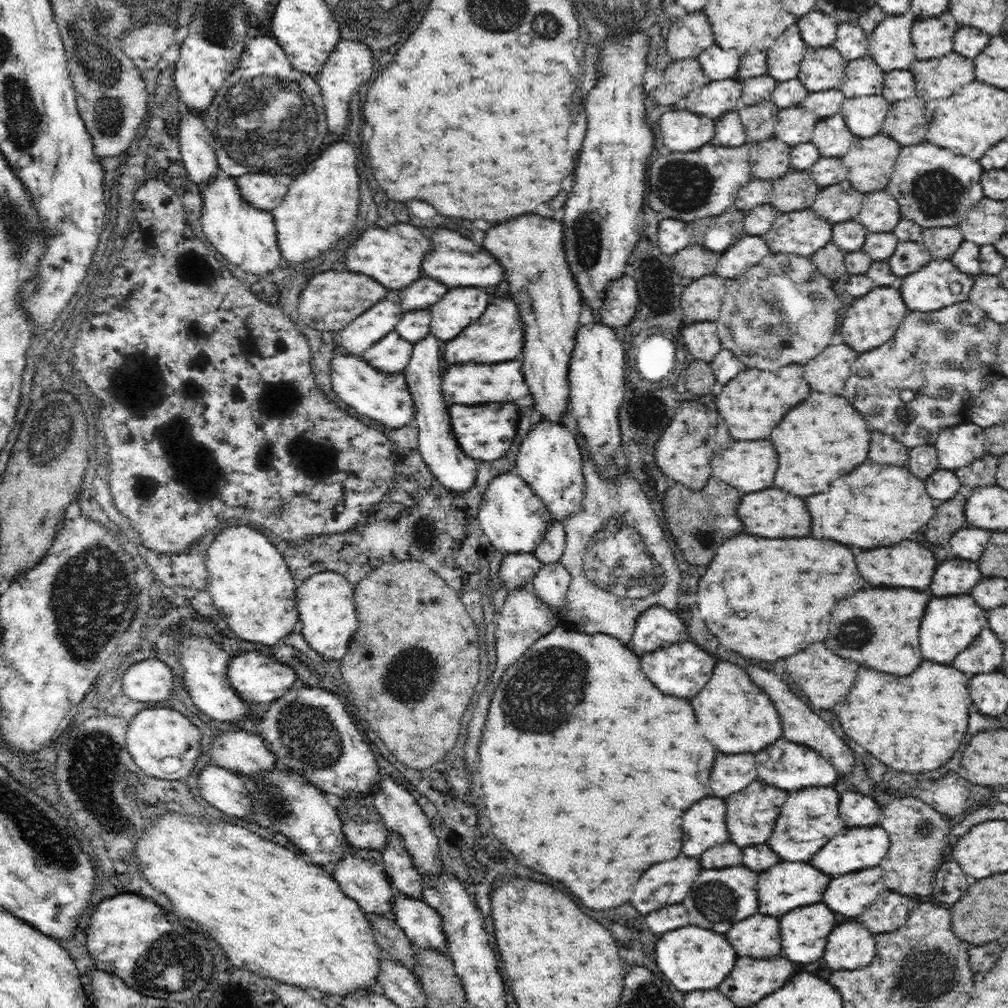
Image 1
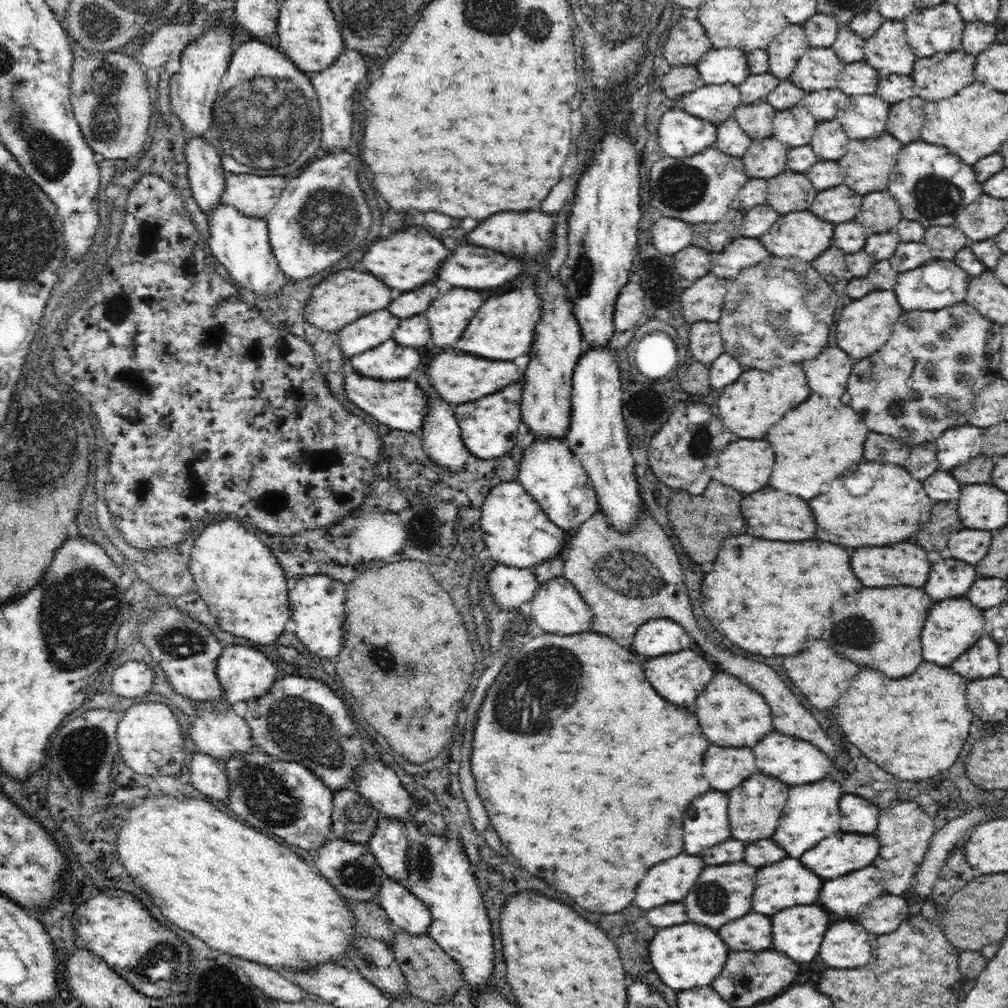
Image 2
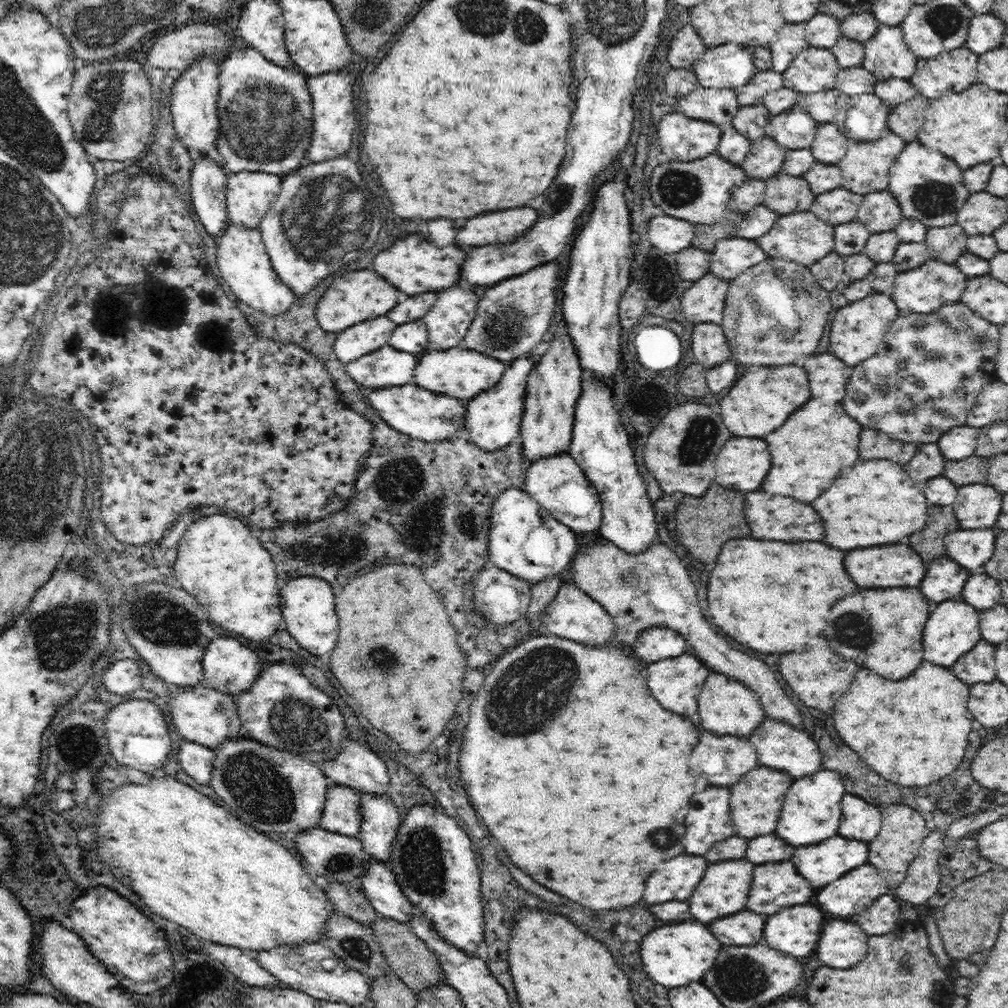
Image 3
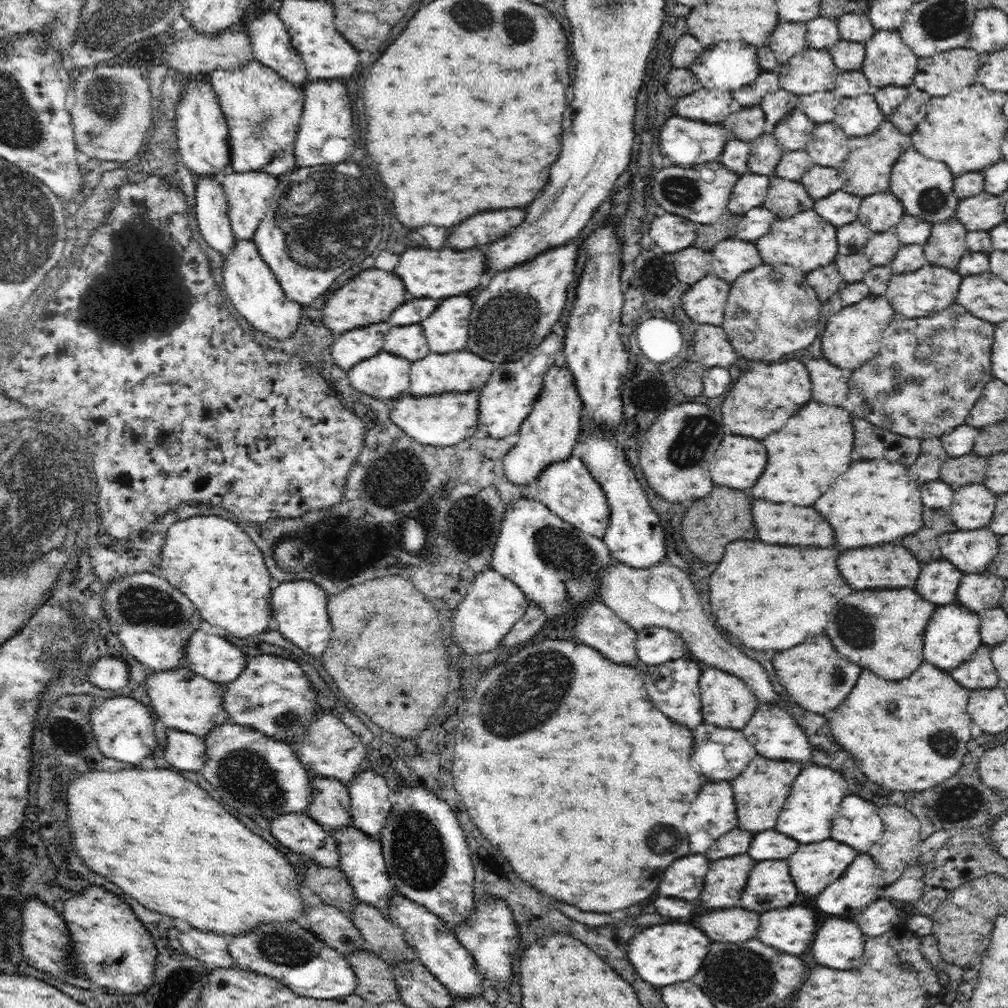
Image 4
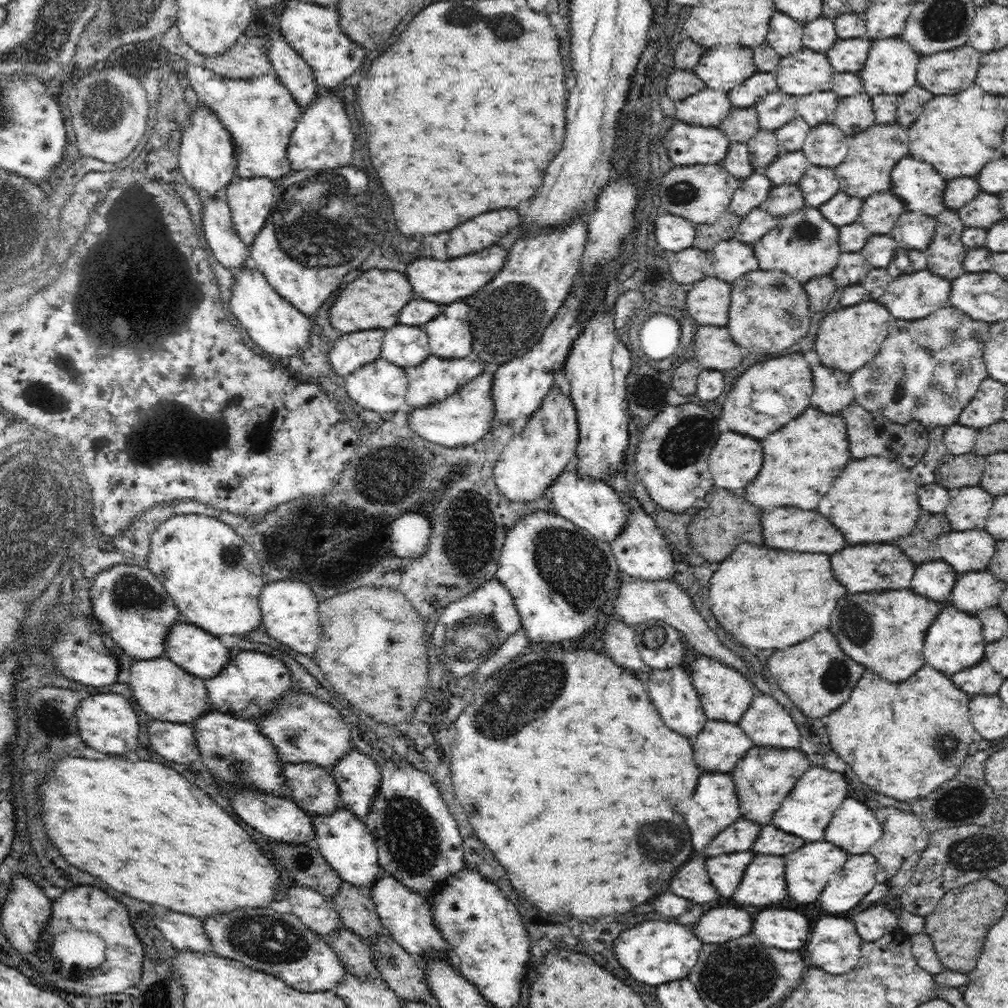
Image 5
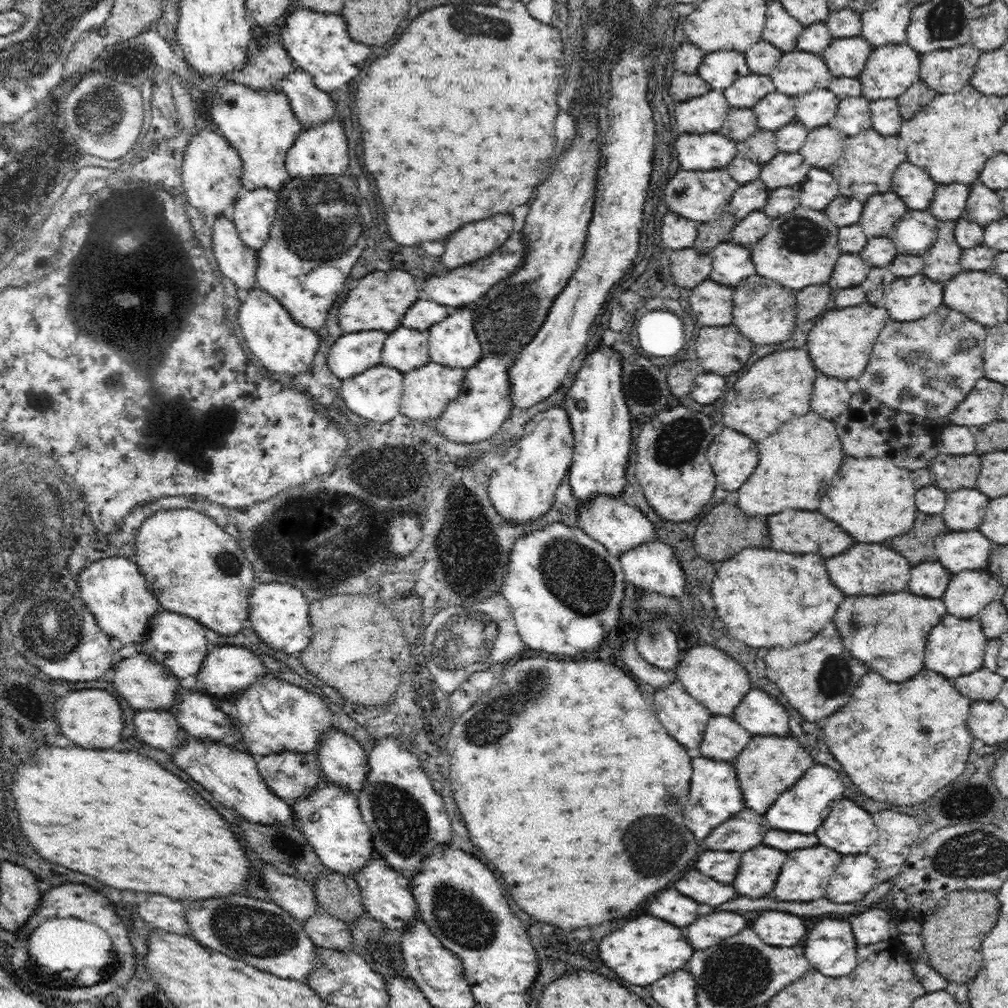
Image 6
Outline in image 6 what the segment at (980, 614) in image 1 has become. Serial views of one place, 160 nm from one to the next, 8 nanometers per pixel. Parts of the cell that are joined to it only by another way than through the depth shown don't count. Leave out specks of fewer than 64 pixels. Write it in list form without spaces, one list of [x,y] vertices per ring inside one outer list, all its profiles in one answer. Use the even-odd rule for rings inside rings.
[[[946,614],[936,628],[932,628],[926,644],[926,668],[940,672],[950,678],[958,678],[964,674],[970,674],[978,668],[982,668],[982,660],[985,652],[984,648],[988,644],[989,638],[984,636],[985,632],[978,618],[960,620],[960,617]]]

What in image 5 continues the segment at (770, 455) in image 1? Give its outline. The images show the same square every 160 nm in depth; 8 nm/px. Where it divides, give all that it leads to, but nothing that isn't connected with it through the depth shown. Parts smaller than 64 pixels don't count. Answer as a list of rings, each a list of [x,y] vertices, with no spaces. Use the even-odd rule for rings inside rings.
[[[724,432],[708,458],[718,488],[746,486],[762,468],[762,446],[752,436]]]

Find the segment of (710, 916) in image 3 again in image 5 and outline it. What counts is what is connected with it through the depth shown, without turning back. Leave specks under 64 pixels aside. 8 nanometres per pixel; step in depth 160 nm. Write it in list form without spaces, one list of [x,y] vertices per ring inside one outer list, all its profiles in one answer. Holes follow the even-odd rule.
[[[748,850],[748,852],[732,852],[728,856],[714,856],[706,860],[710,880],[718,888],[718,894],[722,898],[730,898],[734,894],[752,856],[754,852]]]

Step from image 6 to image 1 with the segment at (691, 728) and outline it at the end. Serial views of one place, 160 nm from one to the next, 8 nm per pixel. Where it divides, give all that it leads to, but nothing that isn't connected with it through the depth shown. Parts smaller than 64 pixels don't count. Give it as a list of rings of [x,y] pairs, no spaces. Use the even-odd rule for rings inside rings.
[[[676,642],[676,644],[643,654],[644,656],[640,658],[642,670],[656,684],[656,688],[660,688],[660,692],[668,696],[678,696],[678,698],[688,698],[688,700],[694,698],[706,686],[716,664],[716,660],[694,642],[682,642],[682,644]]]

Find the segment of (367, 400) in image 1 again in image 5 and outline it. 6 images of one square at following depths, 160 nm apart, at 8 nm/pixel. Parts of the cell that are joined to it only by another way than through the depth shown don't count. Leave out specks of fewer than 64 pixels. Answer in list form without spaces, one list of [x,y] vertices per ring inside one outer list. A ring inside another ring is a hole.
[[[488,366],[472,382],[463,386],[446,400],[428,404],[424,408],[408,408],[410,428],[424,440],[456,448],[476,444],[486,432],[491,430],[494,422],[494,405],[492,404],[493,366]]]

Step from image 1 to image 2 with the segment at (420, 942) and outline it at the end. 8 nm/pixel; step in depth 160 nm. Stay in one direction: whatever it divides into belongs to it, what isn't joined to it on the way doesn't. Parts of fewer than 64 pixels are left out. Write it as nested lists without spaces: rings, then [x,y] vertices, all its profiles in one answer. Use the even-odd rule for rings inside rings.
[[[383,877],[378,896],[382,908],[390,918],[390,929],[406,931],[409,935],[428,933],[431,925],[430,909],[404,882]]]

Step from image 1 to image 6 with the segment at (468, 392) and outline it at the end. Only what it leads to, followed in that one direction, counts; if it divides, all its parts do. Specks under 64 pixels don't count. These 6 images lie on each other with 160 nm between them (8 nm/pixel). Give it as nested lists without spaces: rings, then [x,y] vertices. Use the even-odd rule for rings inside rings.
[[[430,360],[428,364],[404,373],[400,413],[412,420],[422,420],[426,424],[433,422],[444,412],[446,404],[456,400],[465,372],[466,368],[452,368]]]

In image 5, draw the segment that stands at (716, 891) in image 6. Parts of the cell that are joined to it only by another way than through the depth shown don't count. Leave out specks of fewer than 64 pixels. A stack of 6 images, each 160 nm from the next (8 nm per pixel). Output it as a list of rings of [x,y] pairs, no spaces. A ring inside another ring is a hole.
[[[702,856],[692,858],[688,864],[684,864],[678,870],[678,874],[670,882],[670,892],[690,898],[696,904],[712,902],[718,898],[718,892],[716,892],[716,888],[712,888],[712,882],[708,878]]]

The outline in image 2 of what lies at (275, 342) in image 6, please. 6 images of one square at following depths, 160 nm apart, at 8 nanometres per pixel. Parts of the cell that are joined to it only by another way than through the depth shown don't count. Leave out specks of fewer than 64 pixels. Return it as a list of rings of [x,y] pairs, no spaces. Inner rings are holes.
[[[221,201],[214,212],[208,215],[208,242],[213,258],[217,258],[225,266],[230,272],[230,278],[244,288],[250,288],[250,292],[266,298],[272,294],[280,294],[287,284],[286,275],[272,252],[265,219],[244,216],[231,204]]]

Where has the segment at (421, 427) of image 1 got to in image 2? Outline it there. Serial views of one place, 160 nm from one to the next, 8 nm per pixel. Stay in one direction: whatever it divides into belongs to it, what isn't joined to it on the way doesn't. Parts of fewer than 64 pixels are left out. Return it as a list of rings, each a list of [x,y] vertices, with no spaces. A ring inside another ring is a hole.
[[[420,362],[418,368],[414,370],[412,375],[412,378],[418,376],[418,378],[414,379],[418,385],[420,385],[420,389],[428,396],[428,406],[430,406],[430,410],[428,410],[428,414],[426,414],[428,418],[424,416],[424,422],[421,429],[422,448],[424,449],[424,453],[426,453],[432,461],[436,461],[438,465],[444,467],[444,469],[448,469],[448,471],[452,471],[452,473],[457,473],[466,466],[469,450],[464,446],[461,430],[458,428],[458,421],[454,418],[452,408],[450,408],[450,405],[446,404],[444,400],[440,400],[440,398],[436,396],[436,391],[430,386],[430,383],[426,378],[427,370],[424,364],[426,364],[426,362]]]

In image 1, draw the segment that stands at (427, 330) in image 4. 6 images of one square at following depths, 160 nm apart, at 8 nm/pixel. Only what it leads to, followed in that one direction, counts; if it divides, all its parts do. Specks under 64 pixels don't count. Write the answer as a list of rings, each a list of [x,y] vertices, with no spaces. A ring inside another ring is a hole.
[[[452,288],[440,302],[430,306],[432,326],[429,334],[438,340],[452,340],[464,324],[478,320],[488,308],[488,292],[482,288]]]

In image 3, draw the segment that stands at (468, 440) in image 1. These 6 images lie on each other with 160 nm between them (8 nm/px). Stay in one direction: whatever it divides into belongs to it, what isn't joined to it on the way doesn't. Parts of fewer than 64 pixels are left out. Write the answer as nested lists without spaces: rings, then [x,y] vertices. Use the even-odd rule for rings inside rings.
[[[540,355],[518,357],[508,362],[510,366],[504,369],[504,376],[498,380],[492,388],[482,391],[473,399],[466,402],[464,414],[464,428],[470,435],[470,442],[484,451],[495,451],[508,446],[518,435],[521,434],[521,420],[524,414],[524,396],[526,396],[526,382],[528,374]]]

